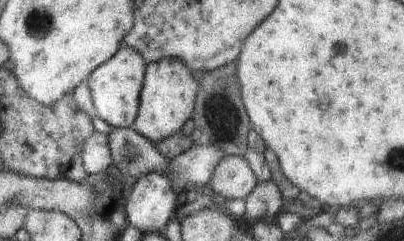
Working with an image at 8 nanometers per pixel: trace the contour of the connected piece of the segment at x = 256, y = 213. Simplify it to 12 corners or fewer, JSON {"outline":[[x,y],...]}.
{"outline":[[257,182],[244,199],[251,222],[273,220],[284,198],[274,182]]}

